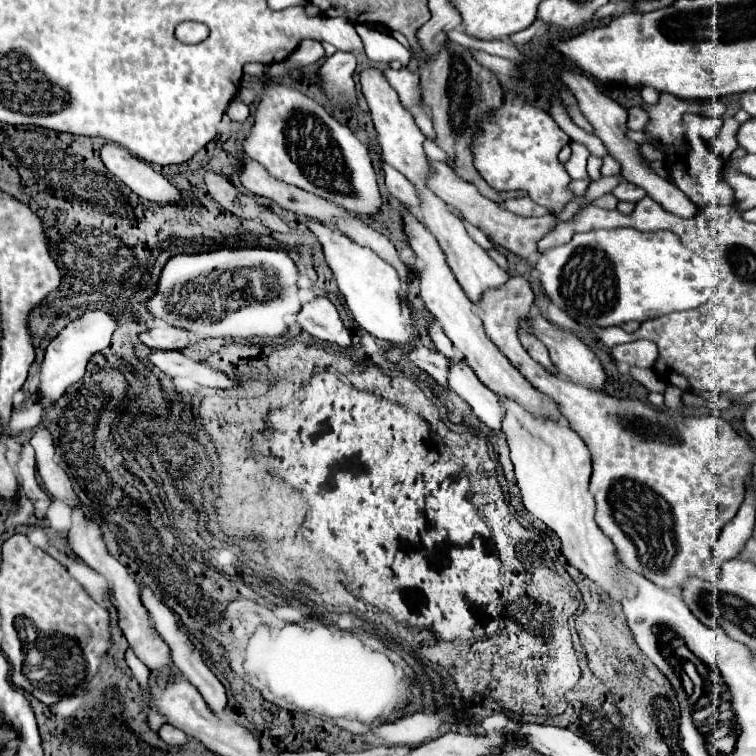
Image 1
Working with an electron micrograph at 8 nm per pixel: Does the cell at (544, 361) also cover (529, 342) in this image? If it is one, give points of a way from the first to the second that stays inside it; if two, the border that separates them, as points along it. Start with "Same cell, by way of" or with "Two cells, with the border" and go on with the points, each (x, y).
Same cell, by way of (538, 350)

